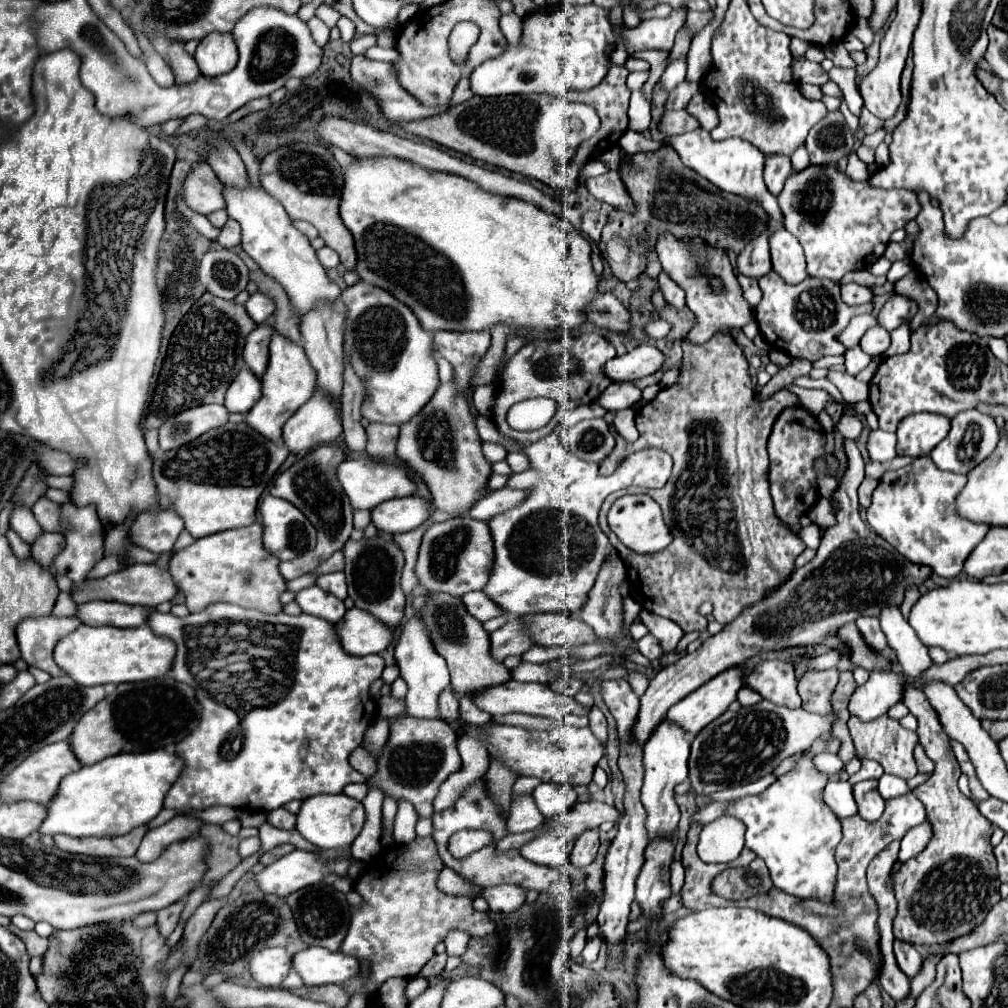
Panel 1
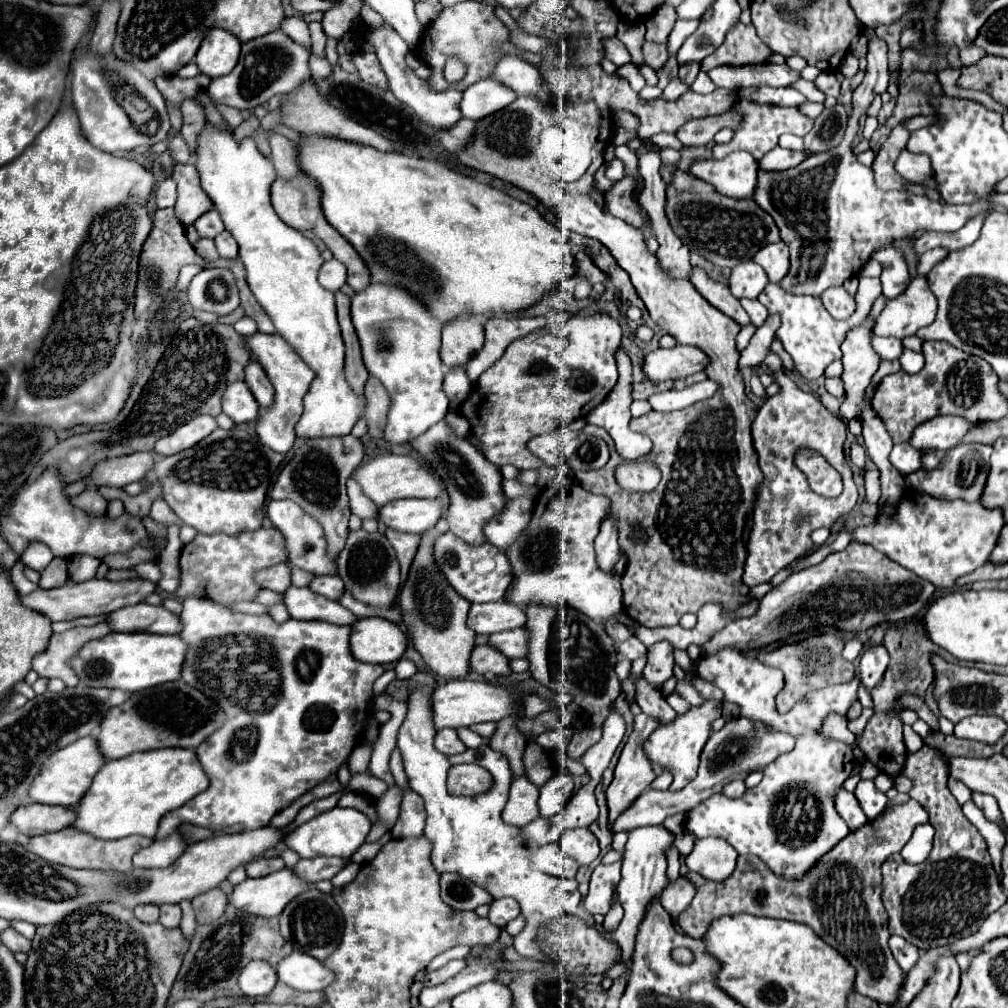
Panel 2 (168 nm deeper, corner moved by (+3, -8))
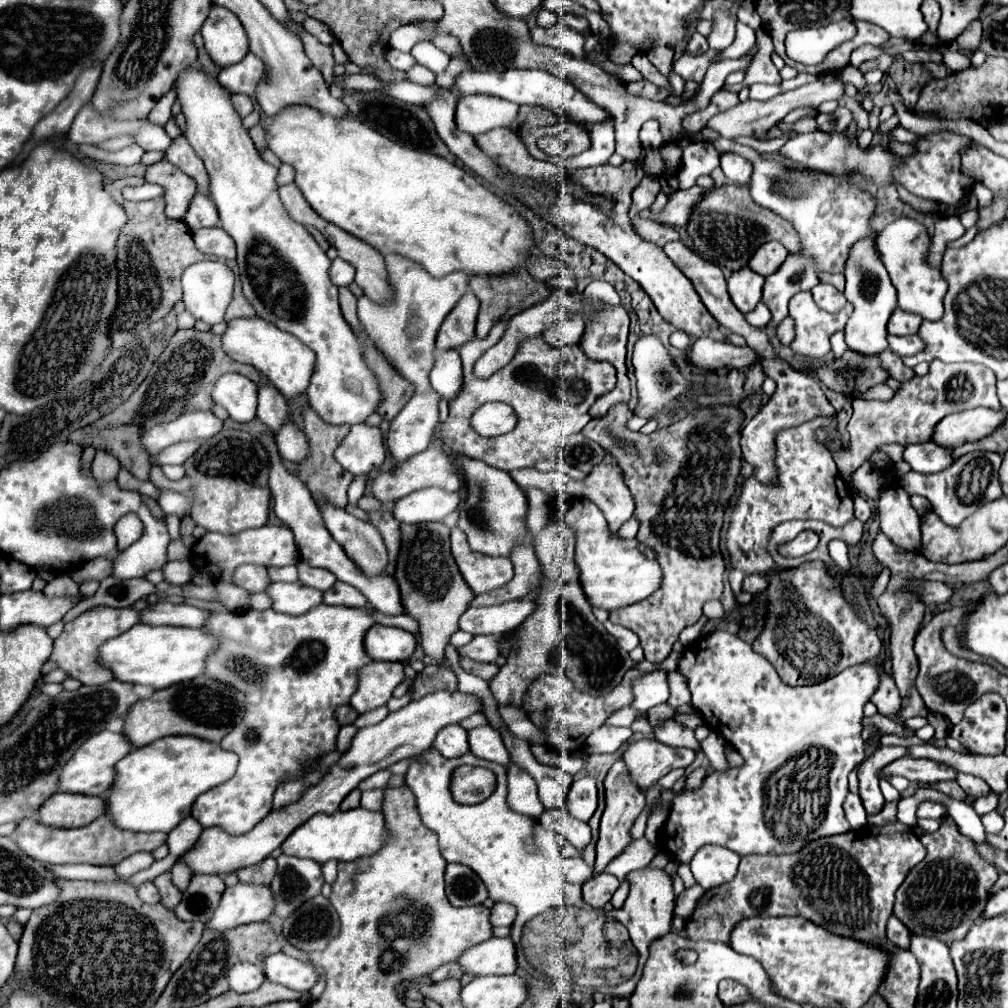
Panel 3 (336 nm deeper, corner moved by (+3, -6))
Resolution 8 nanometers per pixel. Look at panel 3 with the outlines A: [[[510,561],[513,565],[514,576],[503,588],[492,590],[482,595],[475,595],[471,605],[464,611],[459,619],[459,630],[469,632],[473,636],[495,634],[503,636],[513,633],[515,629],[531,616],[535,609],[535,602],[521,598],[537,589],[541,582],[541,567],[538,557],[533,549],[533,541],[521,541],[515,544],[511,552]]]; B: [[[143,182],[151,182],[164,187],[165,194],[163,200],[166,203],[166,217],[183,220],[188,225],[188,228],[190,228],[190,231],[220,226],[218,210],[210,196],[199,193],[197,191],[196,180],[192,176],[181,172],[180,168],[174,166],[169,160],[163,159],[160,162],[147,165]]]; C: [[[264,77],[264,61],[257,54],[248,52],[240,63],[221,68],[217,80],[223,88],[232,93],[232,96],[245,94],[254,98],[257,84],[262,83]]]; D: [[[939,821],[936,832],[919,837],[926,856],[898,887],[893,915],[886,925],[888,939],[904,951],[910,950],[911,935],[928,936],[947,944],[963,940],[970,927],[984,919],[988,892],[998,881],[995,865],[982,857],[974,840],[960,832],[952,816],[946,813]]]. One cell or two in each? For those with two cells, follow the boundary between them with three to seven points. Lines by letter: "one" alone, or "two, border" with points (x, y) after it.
A: two, border (520, 599), (516, 598), (492, 605), (470, 605)
B: two, border (198, 192), (188, 204), (183, 219)
C: one
D: two, border (893, 914), (902, 924), (911, 934)

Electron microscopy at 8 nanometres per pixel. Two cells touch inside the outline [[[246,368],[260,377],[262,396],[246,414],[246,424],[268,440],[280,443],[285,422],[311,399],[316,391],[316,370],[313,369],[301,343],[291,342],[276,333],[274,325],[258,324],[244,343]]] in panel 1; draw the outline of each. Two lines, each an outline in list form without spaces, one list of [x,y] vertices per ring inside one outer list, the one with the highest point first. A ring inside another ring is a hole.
[[[262,323],[258,324],[246,338],[243,359],[245,359],[246,368],[250,368],[257,377],[261,377],[267,369],[270,355],[269,345],[275,333],[274,325]]]
[[[275,333],[269,345],[270,355],[267,369],[260,377],[262,396],[246,414],[246,424],[268,440],[280,443],[285,422],[311,399],[316,391],[316,370],[313,369],[301,343]]]

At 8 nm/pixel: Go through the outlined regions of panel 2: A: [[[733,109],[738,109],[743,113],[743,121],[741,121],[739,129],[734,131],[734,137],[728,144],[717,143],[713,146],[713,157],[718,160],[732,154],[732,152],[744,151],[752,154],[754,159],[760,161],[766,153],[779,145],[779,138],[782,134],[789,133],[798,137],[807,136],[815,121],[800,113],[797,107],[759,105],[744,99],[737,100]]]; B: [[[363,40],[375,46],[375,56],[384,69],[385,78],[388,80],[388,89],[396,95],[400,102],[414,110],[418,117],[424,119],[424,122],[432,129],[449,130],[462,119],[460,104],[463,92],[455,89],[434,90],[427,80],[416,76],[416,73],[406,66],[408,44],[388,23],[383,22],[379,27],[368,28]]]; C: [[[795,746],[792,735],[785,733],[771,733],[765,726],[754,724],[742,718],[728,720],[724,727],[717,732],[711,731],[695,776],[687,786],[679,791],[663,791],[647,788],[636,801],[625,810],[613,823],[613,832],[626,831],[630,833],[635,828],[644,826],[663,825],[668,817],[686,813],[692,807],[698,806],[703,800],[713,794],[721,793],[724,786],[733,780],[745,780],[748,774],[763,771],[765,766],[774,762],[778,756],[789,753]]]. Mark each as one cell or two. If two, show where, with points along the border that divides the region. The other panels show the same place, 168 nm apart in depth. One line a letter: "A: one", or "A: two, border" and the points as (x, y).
A: one
B: one
C: one

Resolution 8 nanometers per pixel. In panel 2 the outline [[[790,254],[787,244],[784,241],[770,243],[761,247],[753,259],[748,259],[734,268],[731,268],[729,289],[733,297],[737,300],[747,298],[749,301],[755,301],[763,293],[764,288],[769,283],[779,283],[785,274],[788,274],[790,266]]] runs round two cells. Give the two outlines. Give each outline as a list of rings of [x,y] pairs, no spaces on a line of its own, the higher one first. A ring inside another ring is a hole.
[[[784,241],[770,243],[761,247],[757,254],[753,255],[753,261],[764,269],[769,283],[779,283],[785,274],[788,274],[790,266],[790,254]]]
[[[748,259],[731,270],[728,285],[730,293],[737,300],[747,298],[749,301],[755,301],[769,284],[764,269],[756,265],[753,259]]]

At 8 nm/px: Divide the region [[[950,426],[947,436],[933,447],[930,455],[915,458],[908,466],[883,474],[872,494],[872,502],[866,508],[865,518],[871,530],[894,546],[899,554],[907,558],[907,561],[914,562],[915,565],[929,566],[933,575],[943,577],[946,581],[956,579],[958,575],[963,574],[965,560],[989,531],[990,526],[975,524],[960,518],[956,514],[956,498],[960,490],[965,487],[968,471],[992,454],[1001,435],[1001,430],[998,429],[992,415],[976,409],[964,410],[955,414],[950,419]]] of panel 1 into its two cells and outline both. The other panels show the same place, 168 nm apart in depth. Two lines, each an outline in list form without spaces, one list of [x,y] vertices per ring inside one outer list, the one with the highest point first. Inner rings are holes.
[[[976,409],[964,410],[955,414],[950,419],[950,426],[947,436],[931,450],[930,458],[941,470],[967,475],[968,471],[992,454],[999,443],[1001,430],[998,429],[992,415]]]
[[[930,455],[920,456],[910,463],[898,470],[885,472],[881,480],[878,480],[872,494],[872,502],[866,508],[866,524],[879,537],[894,546],[899,554],[907,558],[907,561],[914,562],[915,565],[929,566],[933,575],[943,577],[946,581],[956,579],[958,575],[963,574],[965,560],[975,546],[985,538],[990,526],[965,521],[956,514],[956,498],[960,490],[965,487],[966,475],[941,470],[932,462]]]

